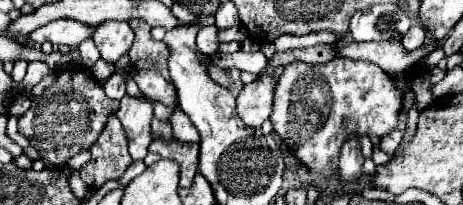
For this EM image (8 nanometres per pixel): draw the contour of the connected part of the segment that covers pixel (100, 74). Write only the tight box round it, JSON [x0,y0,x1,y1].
[92,59,115,81]

